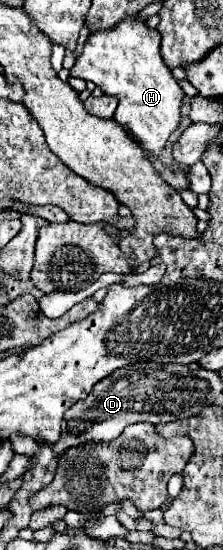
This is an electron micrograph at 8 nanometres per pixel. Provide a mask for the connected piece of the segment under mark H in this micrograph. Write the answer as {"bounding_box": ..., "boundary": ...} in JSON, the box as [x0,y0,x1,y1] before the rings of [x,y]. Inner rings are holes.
{"bounding_box":[71,16,185,156],"boundary":[[[137,16],[125,18],[113,30],[91,34],[83,54],[71,68],[71,76],[89,80],[105,94],[113,94],[119,100],[113,120],[151,156],[161,154],[169,136],[181,122],[181,102],[185,94],[161,60],[159,32],[147,28]]]}

